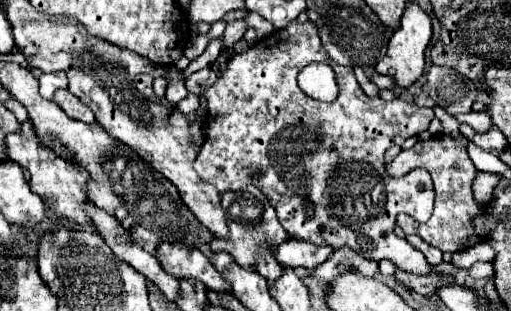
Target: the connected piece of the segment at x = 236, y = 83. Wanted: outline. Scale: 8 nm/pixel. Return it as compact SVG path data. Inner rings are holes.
M293 19L285 29L273 33L271 37L265 37L261 41L257 41L249 51L245 53L239 53L239 55L231 55L229 61L227 61L227 69L223 71L223 75L211 85L207 87L203 93L201 93L205 99L207 99L207 139L195 159L195 171L199 173L201 179L205 179L207 183L215 185L221 193L225 191L237 191L239 187L247 185L247 183L253 183L257 185L263 195L269 199L269 203L275 207L277 211L277 217L283 225L283 229L293 237L293 239L299 239L299 241L307 241L307 243L313 243L313 245L331 245L333 249L341 249L341 247L351 247L353 251L357 251L359 255L363 255L365 259L371 259L371 261L381 261L381 259L389 259L393 261L399 269L407 271L407 273L415 273L415 275L427 275L429 273L429 263L425 259L425 255L421 251L417 251L415 247L411 247L405 239L397 239L397 235L393 233L395 229L395 217L399 213L407 213L411 217L419 217L419 219L427 219L433 211L433 183L431 183L431 175L423 169L413 169L409 171L407 175L399 177L399 179L393 179L387 175L385 171L385 151L391 147L391 145L403 145L405 139L413 137L413 135L419 135L423 131L429 129L429 123L431 119L435 117L433 115L433 109L429 107L419 107L419 105L413 105L413 103L407 103L407 101L401 101L401 99L395 99L395 101L383 101L379 97L367 97L363 93L363 89L359 87L357 79L355 79L355 73L353 73L353 67L343 67L339 63L335 63L327 51L323 51L323 45L321 45L321 39L319 39L319 33L317 33L317 27L313 21L305 21L305 23L299 23L297 19ZM315 61L321 61L321 63L329 63L331 69L335 71L335 77L337 77L337 85L339 85L339 97L331 103L323 103L323 101L315 101L311 97L307 97L299 85L297 85L297 73L309 65L309 63L315 63ZM251 165L255 167L261 175L249 175L245 171L245 167Z

